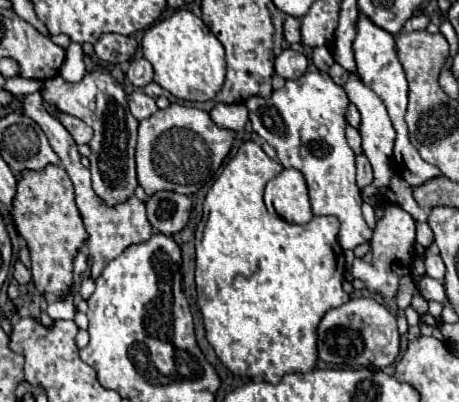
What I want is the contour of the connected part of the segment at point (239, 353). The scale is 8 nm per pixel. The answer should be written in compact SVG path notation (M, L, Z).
M256 142L242 144L204 198L204 222L196 238L198 306L210 346L232 374L260 376L270 384L278 384L284 374L314 368L316 328L322 316L350 300L342 290L344 254L338 244L338 220L332 216L314 216L302 226L268 214L262 192L266 182L282 170L284 166L272 160Z

